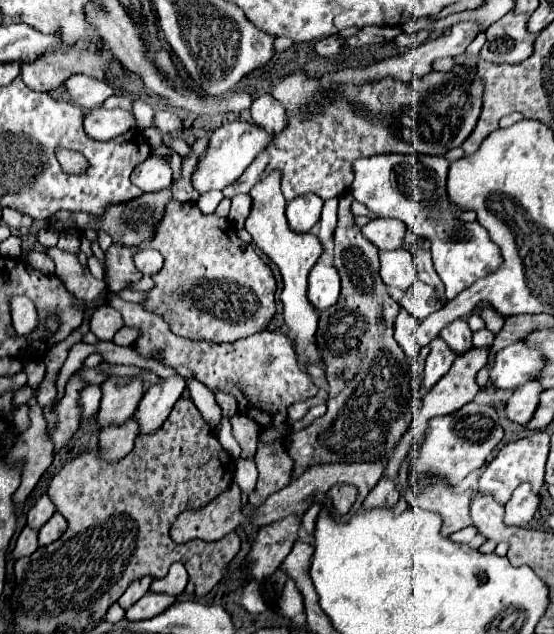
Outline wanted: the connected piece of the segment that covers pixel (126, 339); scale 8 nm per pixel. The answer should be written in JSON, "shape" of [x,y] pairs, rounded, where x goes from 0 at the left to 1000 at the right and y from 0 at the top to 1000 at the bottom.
{"shape":[[[220,516],[217,525],[206,528],[202,541],[209,541],[209,544],[238,544],[242,535],[245,535],[245,525],[238,525],[238,519],[231,519],[231,516]]]}

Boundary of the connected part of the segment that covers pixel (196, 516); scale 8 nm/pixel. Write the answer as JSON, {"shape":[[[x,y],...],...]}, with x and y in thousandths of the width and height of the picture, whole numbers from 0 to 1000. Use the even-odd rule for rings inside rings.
{"shape":[[[419,759],[415,768],[386,784],[375,797],[332,806],[314,822],[307,844],[318,856],[332,856],[343,850],[390,853],[437,828],[437,822],[440,812],[433,800],[433,768],[426,765],[426,759]]]}

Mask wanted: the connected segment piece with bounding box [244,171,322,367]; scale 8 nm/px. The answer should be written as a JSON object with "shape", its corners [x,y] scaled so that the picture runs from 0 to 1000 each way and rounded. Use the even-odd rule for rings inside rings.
{"shape":[[[495,270],[477,285],[462,289],[455,295],[451,308],[455,308],[455,333],[451,333],[451,342],[444,345],[440,358],[458,374],[458,383],[502,418],[502,424],[513,437],[513,459],[505,465],[509,481],[513,481],[509,500],[531,528],[534,557],[545,566],[549,579],[563,576],[563,573],[578,573],[581,560],[578,560],[578,550],[570,544],[570,519],[574,519],[578,494],[570,494],[570,484],[556,472],[556,431],[570,418],[570,412],[581,399],[581,386],[570,377],[570,371],[563,371],[563,368],[542,371],[520,358],[516,336],[513,336],[516,333],[516,314],[505,301],[505,273]]]}

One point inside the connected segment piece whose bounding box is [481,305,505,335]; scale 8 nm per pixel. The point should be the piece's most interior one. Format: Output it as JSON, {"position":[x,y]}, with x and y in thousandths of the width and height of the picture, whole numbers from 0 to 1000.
{"position":[892,508]}

